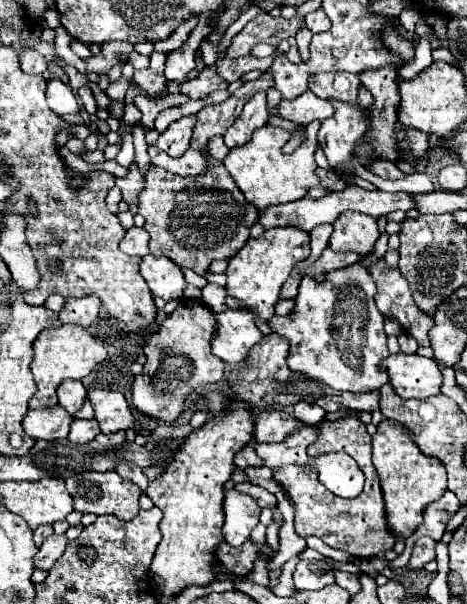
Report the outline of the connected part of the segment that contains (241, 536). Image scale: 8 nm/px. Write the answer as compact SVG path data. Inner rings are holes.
M228 490L224 498L224 516L226 516L226 522L222 526L224 540L230 546L238 548L250 538L252 528L260 522L258 520L260 506L250 496L240 494L236 490Z

